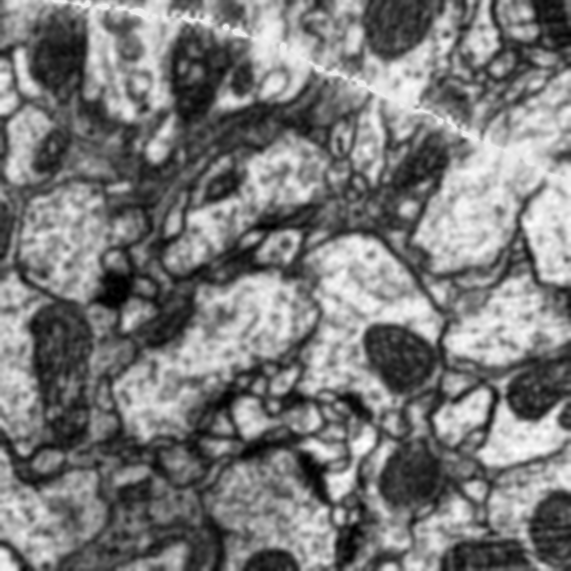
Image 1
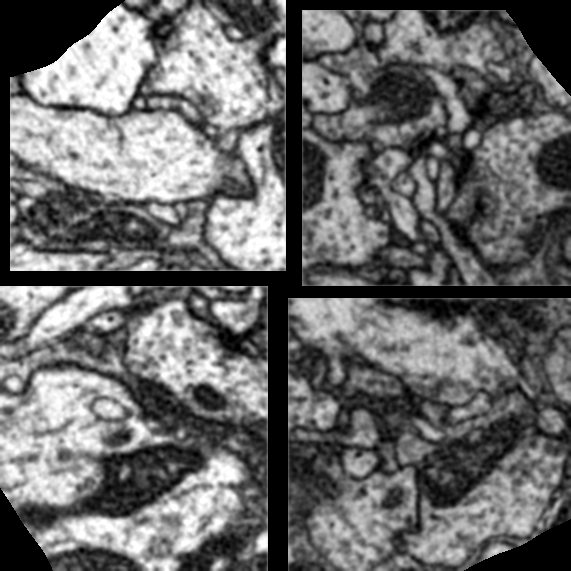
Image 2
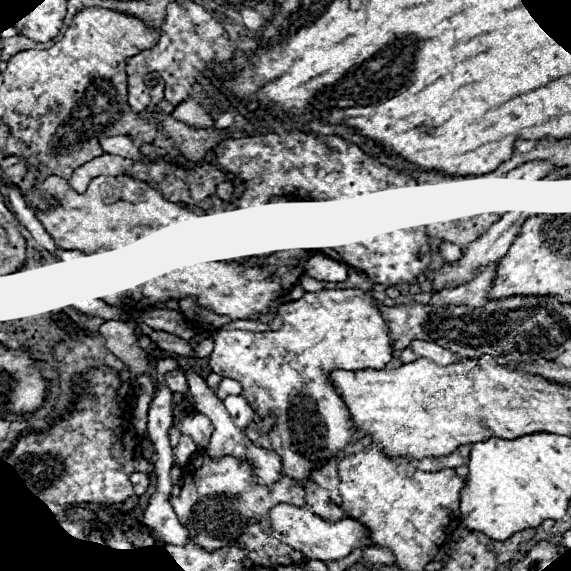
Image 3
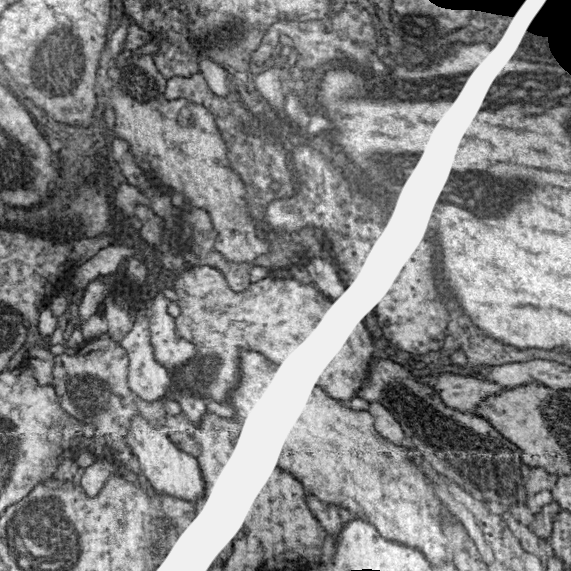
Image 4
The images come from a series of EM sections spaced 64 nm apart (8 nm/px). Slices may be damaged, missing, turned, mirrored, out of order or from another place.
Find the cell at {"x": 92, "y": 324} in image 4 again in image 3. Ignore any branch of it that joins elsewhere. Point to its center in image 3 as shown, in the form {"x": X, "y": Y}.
{"x": 186, "y": 450}

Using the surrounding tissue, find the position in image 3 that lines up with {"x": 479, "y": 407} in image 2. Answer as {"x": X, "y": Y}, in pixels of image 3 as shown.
{"x": 78, "y": 179}

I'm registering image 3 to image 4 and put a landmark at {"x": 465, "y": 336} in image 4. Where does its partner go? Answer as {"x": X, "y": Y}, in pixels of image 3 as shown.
{"x": 446, "y": 233}

